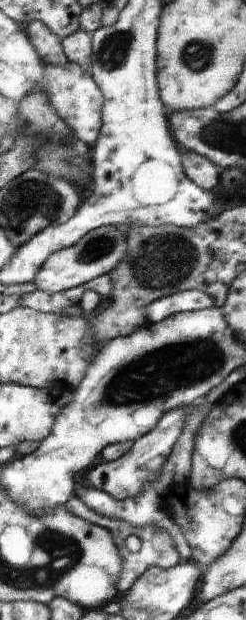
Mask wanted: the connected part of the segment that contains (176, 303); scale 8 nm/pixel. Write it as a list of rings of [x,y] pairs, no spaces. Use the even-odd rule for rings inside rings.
[[[197,290],[177,291],[173,295],[165,295],[157,299],[149,307],[145,307],[145,317],[150,323],[159,323],[165,318],[179,312],[191,312],[213,306],[213,299]]]

